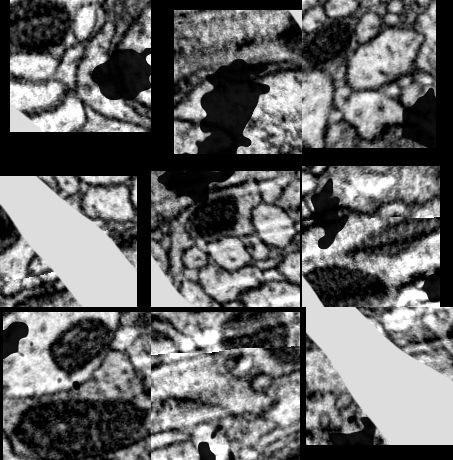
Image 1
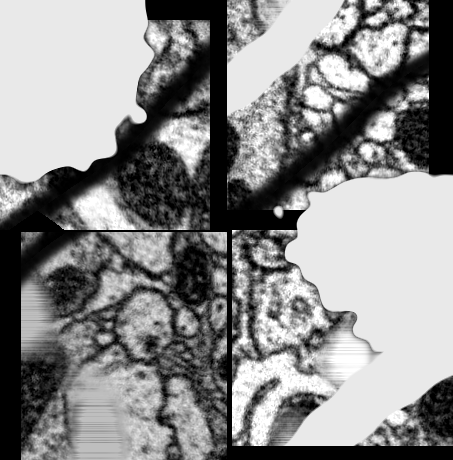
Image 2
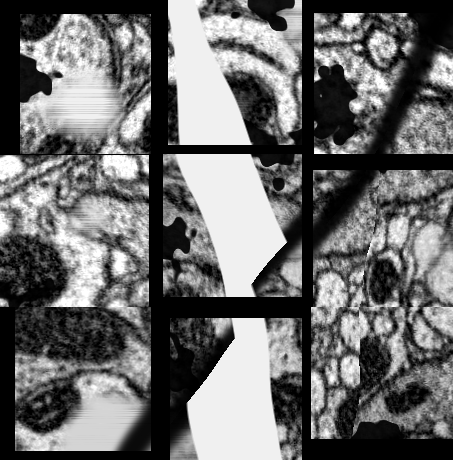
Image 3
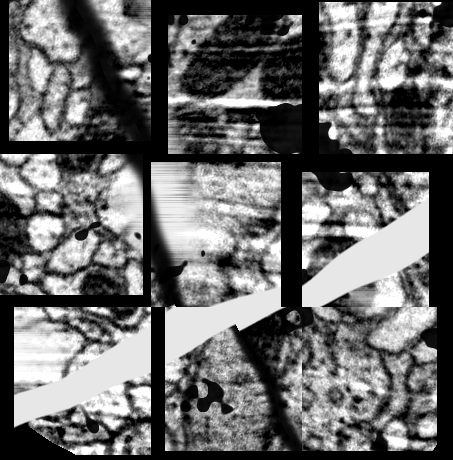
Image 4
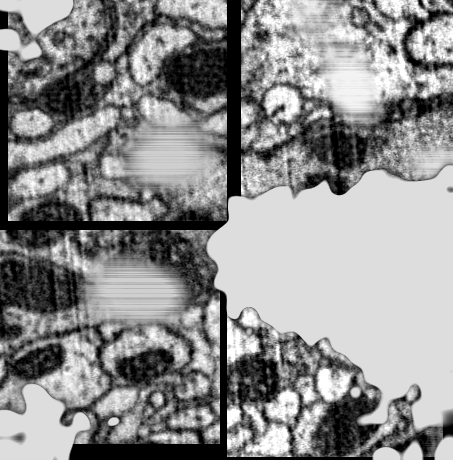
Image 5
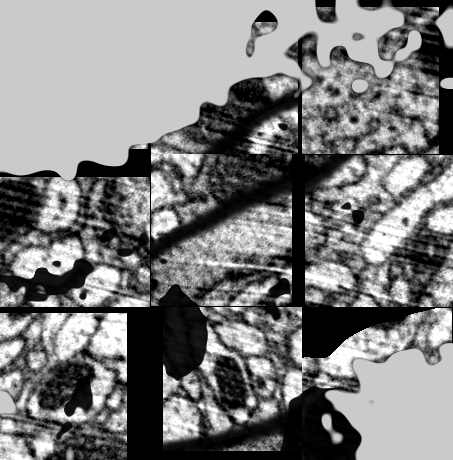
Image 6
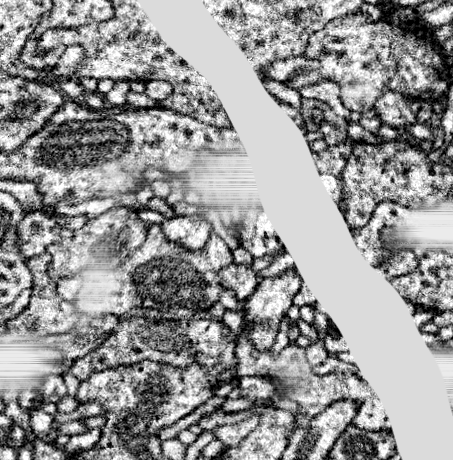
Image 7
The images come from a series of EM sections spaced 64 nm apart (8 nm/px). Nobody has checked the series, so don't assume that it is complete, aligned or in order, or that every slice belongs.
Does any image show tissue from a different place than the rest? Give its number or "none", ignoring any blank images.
7

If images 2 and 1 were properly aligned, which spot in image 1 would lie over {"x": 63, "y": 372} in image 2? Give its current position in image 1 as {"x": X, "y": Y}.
{"x": 45, "y": 405}

